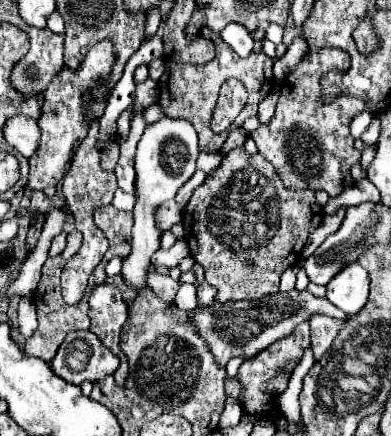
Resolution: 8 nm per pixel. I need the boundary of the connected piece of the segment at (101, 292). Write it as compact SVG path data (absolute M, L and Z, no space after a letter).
M107 282L95 286L89 298L89 318L91 318L89 330L97 334L99 340L121 360L121 366L113 378L123 388L129 374L129 364L127 356L123 356L123 350L119 348L121 328L127 322L127 302L123 300L121 292Z

